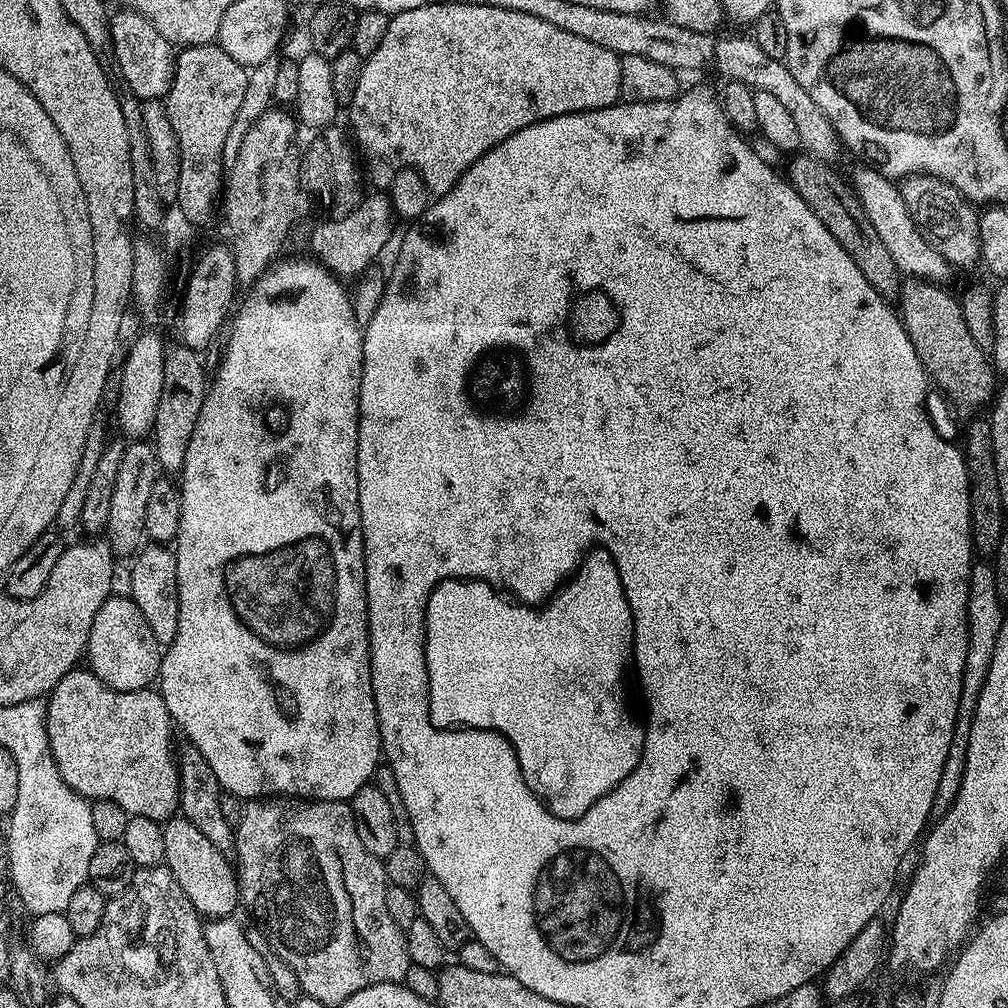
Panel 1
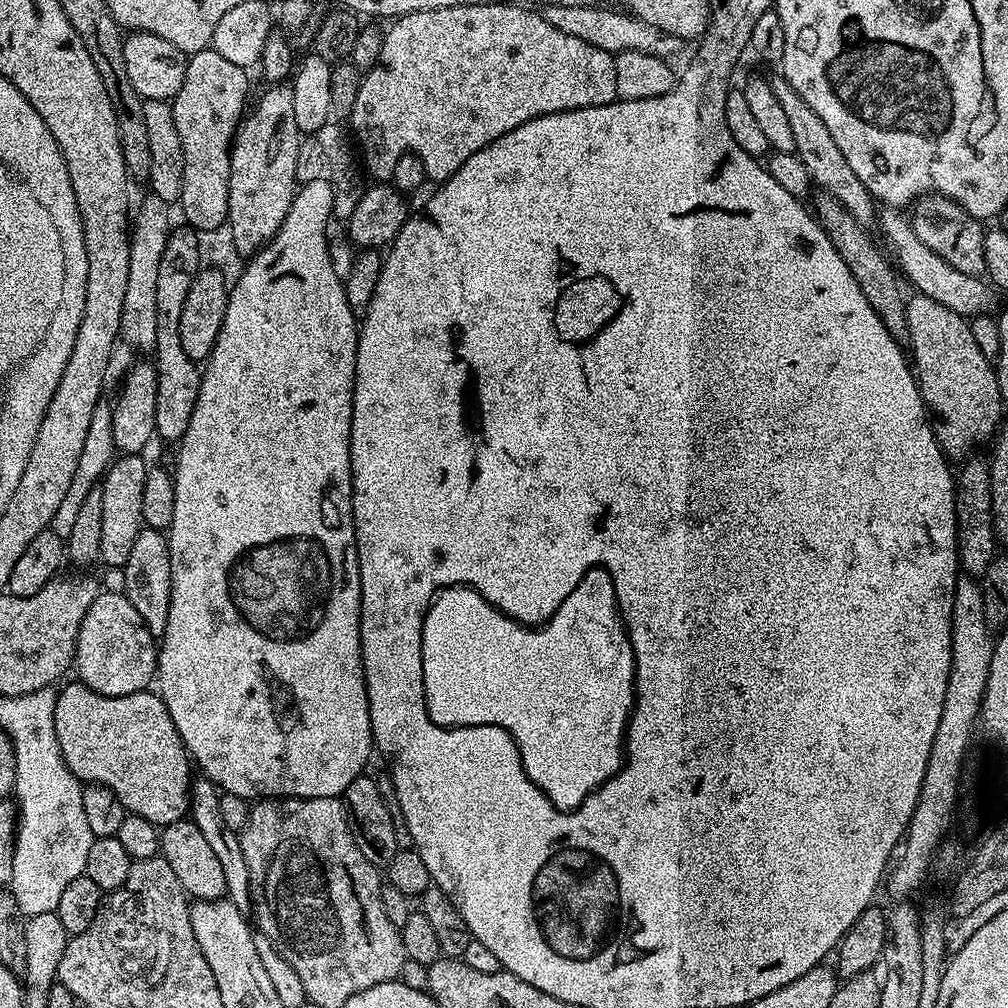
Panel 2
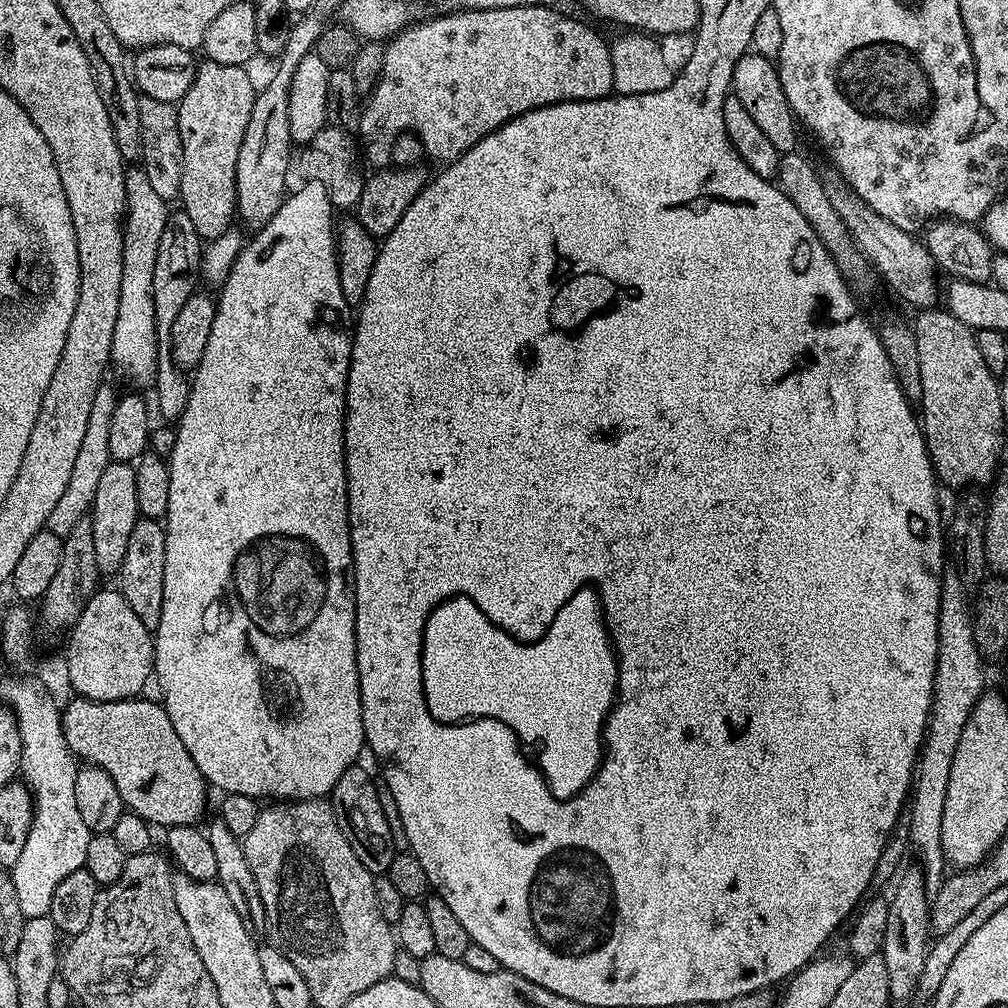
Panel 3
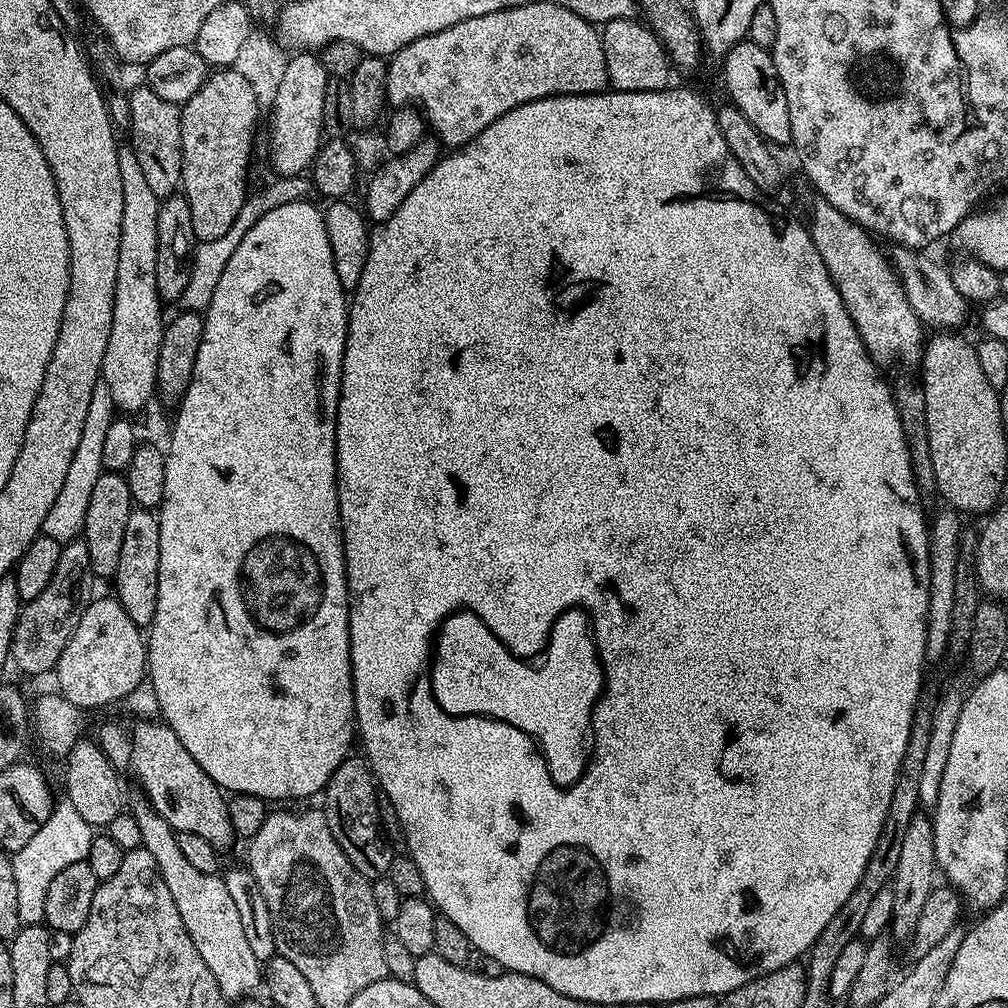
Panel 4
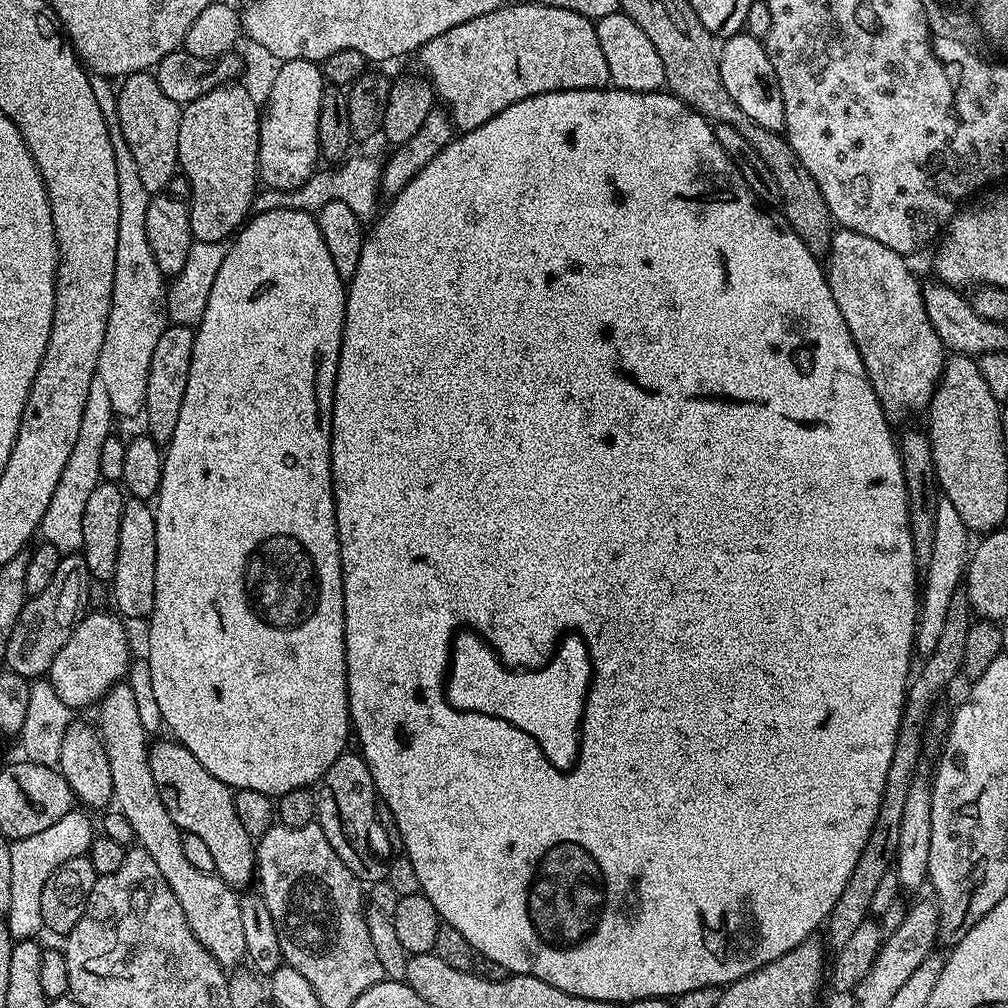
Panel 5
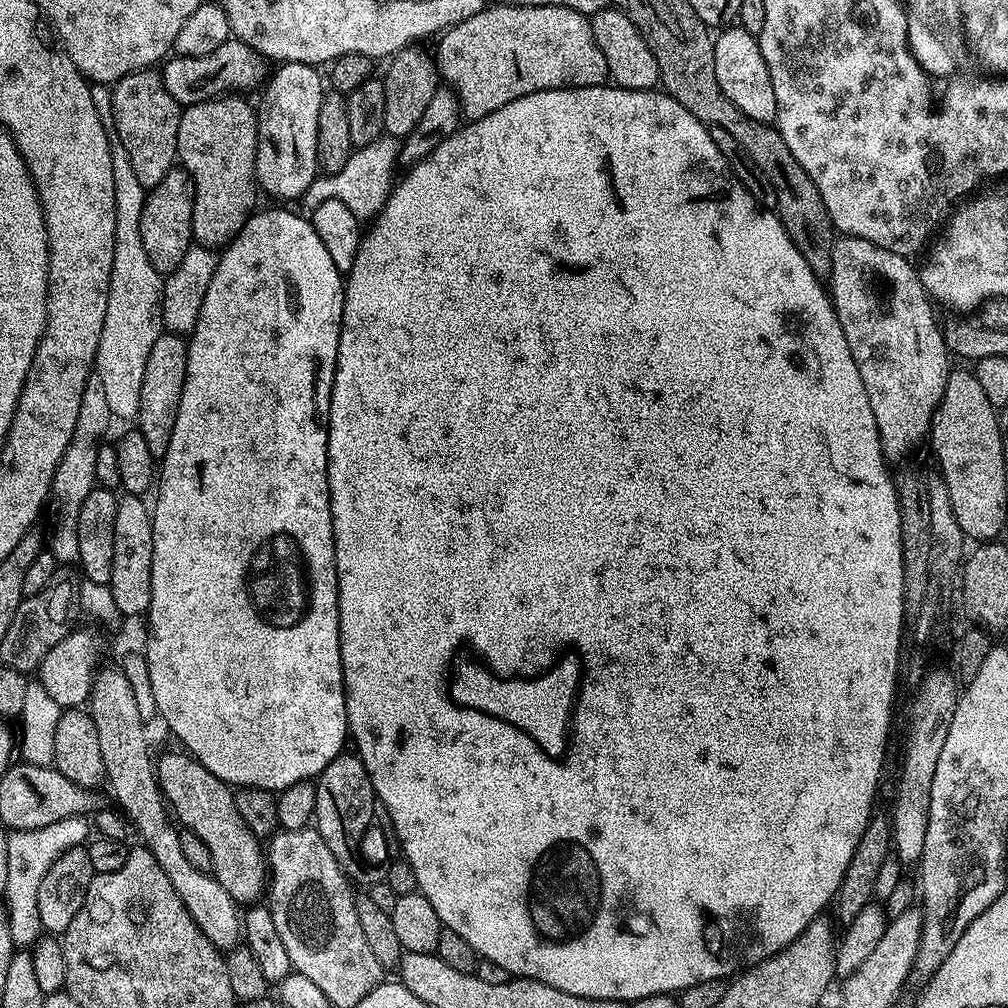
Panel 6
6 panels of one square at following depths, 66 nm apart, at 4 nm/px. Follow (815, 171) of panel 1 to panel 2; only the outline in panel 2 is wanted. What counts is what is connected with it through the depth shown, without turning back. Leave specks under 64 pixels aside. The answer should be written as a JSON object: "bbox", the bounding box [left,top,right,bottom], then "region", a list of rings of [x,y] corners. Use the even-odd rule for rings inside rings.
{"bbox":[815,190,910,346],"region":[[[823,190],[817,191],[815,196],[816,221],[826,230],[826,234],[830,238],[830,242],[834,242],[838,254],[842,254],[842,262],[846,262],[846,266],[850,266],[850,274],[854,274],[858,286],[862,286],[862,294],[866,294],[866,302],[870,302],[870,306],[880,315],[886,330],[890,330],[893,338],[901,346],[907,345],[910,337],[906,326],[906,292],[900,289],[902,280],[893,261],[889,259],[885,249],[879,243],[876,245],[872,241],[871,234],[867,232],[869,229],[860,224],[858,218],[854,218],[854,214],[850,214],[850,210],[846,210],[846,206],[842,202],[838,202],[838,198],[834,198],[829,192]]]}

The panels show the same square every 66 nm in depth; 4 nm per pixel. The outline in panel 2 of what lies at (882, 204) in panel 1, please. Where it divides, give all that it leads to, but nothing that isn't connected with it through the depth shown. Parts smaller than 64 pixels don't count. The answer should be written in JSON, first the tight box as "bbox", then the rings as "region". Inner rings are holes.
{"bbox":[878,206,997,318],"region":[[[891,206],[881,207],[878,212],[879,220],[880,228],[884,231],[885,241],[883,240],[883,243],[887,245],[890,252],[890,247],[892,247],[891,255],[894,257],[895,263],[902,271],[903,277],[906,280],[908,278],[909,282],[916,287],[913,289],[919,295],[934,298],[934,302],[942,302],[942,306],[947,306],[948,309],[954,310],[954,314],[965,318],[992,314],[997,311],[997,289],[980,276],[962,274],[962,270],[954,270],[954,266],[950,266],[950,262],[946,262],[938,254],[934,254],[934,250],[930,250],[930,246],[926,246],[926,242],[922,242],[922,238],[918,238],[918,234],[914,234],[911,219],[901,209]]]}

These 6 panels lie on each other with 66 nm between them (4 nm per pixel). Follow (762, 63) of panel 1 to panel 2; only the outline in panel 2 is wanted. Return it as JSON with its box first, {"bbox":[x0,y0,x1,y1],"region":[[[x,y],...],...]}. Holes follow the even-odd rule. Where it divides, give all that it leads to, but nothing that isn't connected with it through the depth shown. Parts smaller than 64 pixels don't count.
{"bbox":[770,74,877,225],"region":[[[776,74],[776,77],[771,77],[770,83],[782,106],[782,111],[786,113],[786,119],[790,122],[794,134],[795,153],[808,167],[813,185],[829,192],[834,198],[838,198],[838,202],[842,202],[846,206],[846,210],[850,210],[850,214],[854,214],[854,218],[858,218],[860,224],[867,225],[868,219],[871,216],[873,219],[877,215],[877,201],[873,200],[866,190],[866,186],[862,186],[862,182],[858,182],[858,174],[854,174],[854,170],[850,170],[850,162],[846,162],[842,150],[838,150],[838,142],[834,142],[830,130],[826,130],[826,122],[822,122],[822,118],[818,118],[818,114],[814,114],[814,110],[810,110],[810,106],[806,106],[806,102],[796,93],[794,86],[790,86],[790,82],[784,80],[783,75]]]}

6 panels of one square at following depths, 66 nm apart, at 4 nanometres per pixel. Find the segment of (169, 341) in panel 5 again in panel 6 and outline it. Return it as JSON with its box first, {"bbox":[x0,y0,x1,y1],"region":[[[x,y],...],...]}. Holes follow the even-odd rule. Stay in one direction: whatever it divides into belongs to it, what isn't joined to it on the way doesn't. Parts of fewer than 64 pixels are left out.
{"bbox":[135,330,188,462],"region":[[[165,330],[150,349],[150,358],[146,358],[146,374],[142,374],[142,398],[138,398],[135,423],[142,438],[146,438],[146,447],[157,462],[163,461],[170,446],[170,434],[174,434],[178,402],[182,402],[182,386],[186,386],[187,357],[188,340],[175,332]]]}

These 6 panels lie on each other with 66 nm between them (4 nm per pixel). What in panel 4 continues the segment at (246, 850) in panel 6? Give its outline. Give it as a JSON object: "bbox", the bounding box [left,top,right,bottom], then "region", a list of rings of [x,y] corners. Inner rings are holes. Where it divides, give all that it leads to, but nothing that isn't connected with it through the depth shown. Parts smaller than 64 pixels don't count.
{"bbox":[128,718,234,850],"region":[[[156,718],[137,719],[134,724],[132,737],[128,740],[128,764],[132,767],[133,774],[144,783],[143,795],[152,809],[162,814],[162,818],[166,818],[168,825],[177,833],[198,834],[217,850],[230,847],[232,840],[234,841],[234,833],[230,826],[228,802],[222,789],[212,781],[210,774],[206,774],[206,770],[202,770],[202,766],[198,766],[198,762],[194,762],[194,758],[190,758],[190,750],[186,750],[186,746],[178,742],[178,734],[174,734],[168,724]]]}

